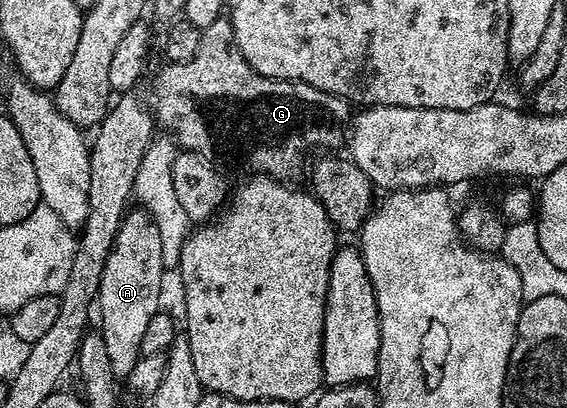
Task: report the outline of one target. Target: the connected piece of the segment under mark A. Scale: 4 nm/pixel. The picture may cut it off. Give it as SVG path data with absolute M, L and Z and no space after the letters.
M144 209L130 210L121 220L121 228L113 242L111 253L103 265L103 277L97 290L96 310L101 310L101 324L99 330L103 337L103 345L107 345L107 353L111 356L113 373L118 379L127 379L141 359L143 337L147 333L147 325L151 317L155 317L161 310L161 282L165 279L167 261L163 257L163 237L159 237L159 229L155 221Z

